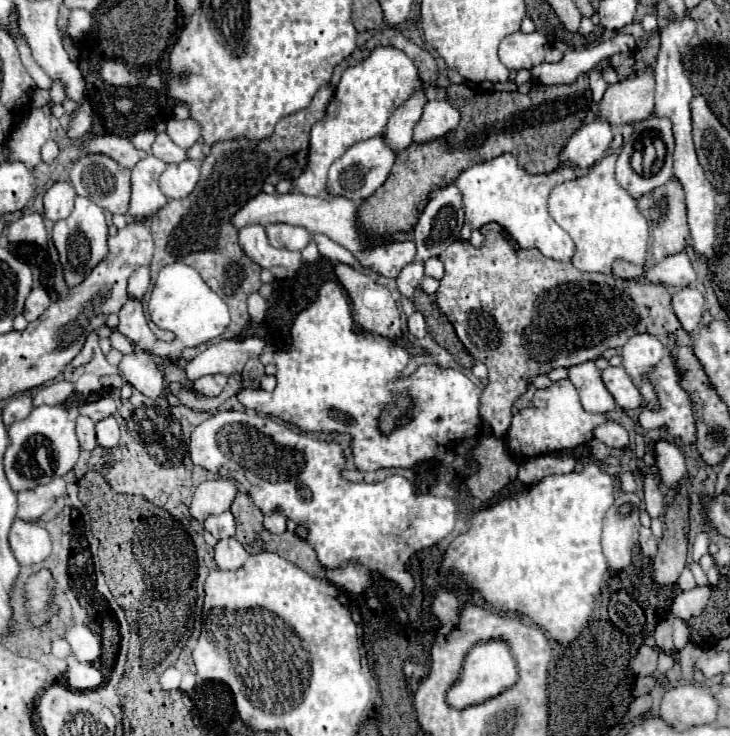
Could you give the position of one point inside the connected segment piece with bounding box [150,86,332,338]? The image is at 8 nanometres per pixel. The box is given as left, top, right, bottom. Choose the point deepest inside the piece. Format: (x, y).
(197, 231)

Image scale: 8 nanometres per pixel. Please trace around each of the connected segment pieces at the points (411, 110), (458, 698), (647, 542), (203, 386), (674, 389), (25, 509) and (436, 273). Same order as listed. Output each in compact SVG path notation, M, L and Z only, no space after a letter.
M418 88L390 116L384 136L390 136L390 144L394 144L394 148L398 148L398 152L402 152L402 148L406 148L406 144L412 144L412 132L422 116L424 104L426 104L426 92L424 92L424 88Z
M488 641L475 645L465 657L461 678L448 690L448 704L457 709L480 704L498 696L518 679L517 667L508 644L504 641Z
M642 528L642 530L640 530L640 548L642 548L642 554L644 554L646 558L654 558L654 556L656 556L658 540L656 540L654 534L650 532L650 528Z
M222 374L202 376L202 378L198 378L198 380L192 384L192 388L194 388L200 396L210 396L210 398L212 398L212 396L218 396L218 394L224 390L226 382L228 382L228 378L222 376Z
M670 354L662 358L658 368L658 396L662 400L658 412L650 412L644 406L638 420L644 430L666 428L670 436L678 438L682 444L692 444L696 436L696 424L692 414L692 400L680 386L678 370L674 368L674 360Z
M56 476L50 484L20 492L18 494L18 518L38 520L44 512L52 508L56 498L60 498L64 492L66 492L66 482L60 476Z
M430 258L430 260L426 262L426 266L424 266L424 274L426 274L426 276L430 276L430 278L440 280L440 278L442 278L442 274L444 274L442 262L440 262L438 258Z

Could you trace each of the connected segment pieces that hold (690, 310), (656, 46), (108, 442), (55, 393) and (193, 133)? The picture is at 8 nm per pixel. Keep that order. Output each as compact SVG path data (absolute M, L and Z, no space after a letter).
M682 288L672 296L672 308L686 332L694 332L702 320L704 296L696 288Z
M654 32L654 34L650 36L650 40L646 42L646 46L644 46L642 50L640 50L640 48L636 50L636 52L638 52L638 54L636 54L636 72L652 66L654 60L656 60L656 56L658 56L658 50L660 50L660 38L658 38L658 34Z
M114 416L100 420L96 424L96 442L100 448L116 448L118 446L118 424Z
M66 380L62 382L54 382L54 384L48 384L44 388L40 388L34 398L32 398L32 404L34 406L42 406L42 404L48 404L48 406L56 406L56 404L62 404L70 394L74 392L74 386Z
M170 118L166 124L166 134L172 138L172 142L184 150L194 146L200 140L200 128L194 120L176 120Z

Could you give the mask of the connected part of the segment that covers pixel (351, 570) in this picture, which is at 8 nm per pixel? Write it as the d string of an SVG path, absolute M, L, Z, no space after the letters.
M350 564L346 568L326 570L326 578L334 586L348 590L350 594L360 594L370 584L370 572L366 572L362 566L356 566L356 564Z

